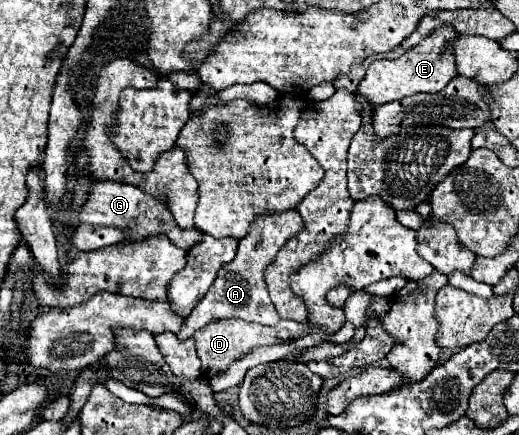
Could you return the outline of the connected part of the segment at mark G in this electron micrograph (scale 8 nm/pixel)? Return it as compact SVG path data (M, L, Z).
M112 180L98 182L92 188L88 202L80 210L80 222L94 224L94 226L120 226L120 228L128 230L126 240L142 240L146 236L166 234L182 250L190 250L204 236L204 232L198 228L180 230L180 226L176 226L172 212L168 210L168 206L162 198L152 198L152 194L144 194L144 190L140 190L138 186L112 182Z

